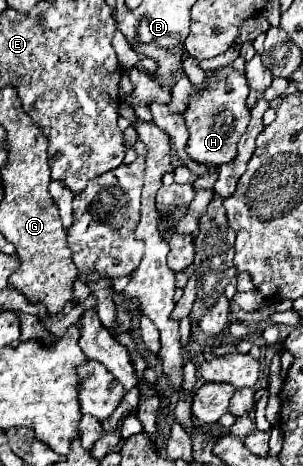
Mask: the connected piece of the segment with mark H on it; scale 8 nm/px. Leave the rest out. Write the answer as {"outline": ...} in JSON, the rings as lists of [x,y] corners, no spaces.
{"outline":[[[186,57],[182,63],[182,71],[192,79],[192,83],[202,89],[202,97],[198,101],[190,101],[190,109],[184,113],[186,127],[190,131],[190,139],[186,143],[186,153],[204,165],[220,165],[230,163],[236,157],[236,145],[242,133],[246,131],[246,125],[250,121],[250,109],[246,109],[246,97],[248,97],[248,85],[246,77],[240,71],[234,71],[232,67],[222,67],[214,73],[210,83],[206,84],[206,75],[212,75],[210,71],[202,71],[198,67],[198,61],[192,57]]]}

